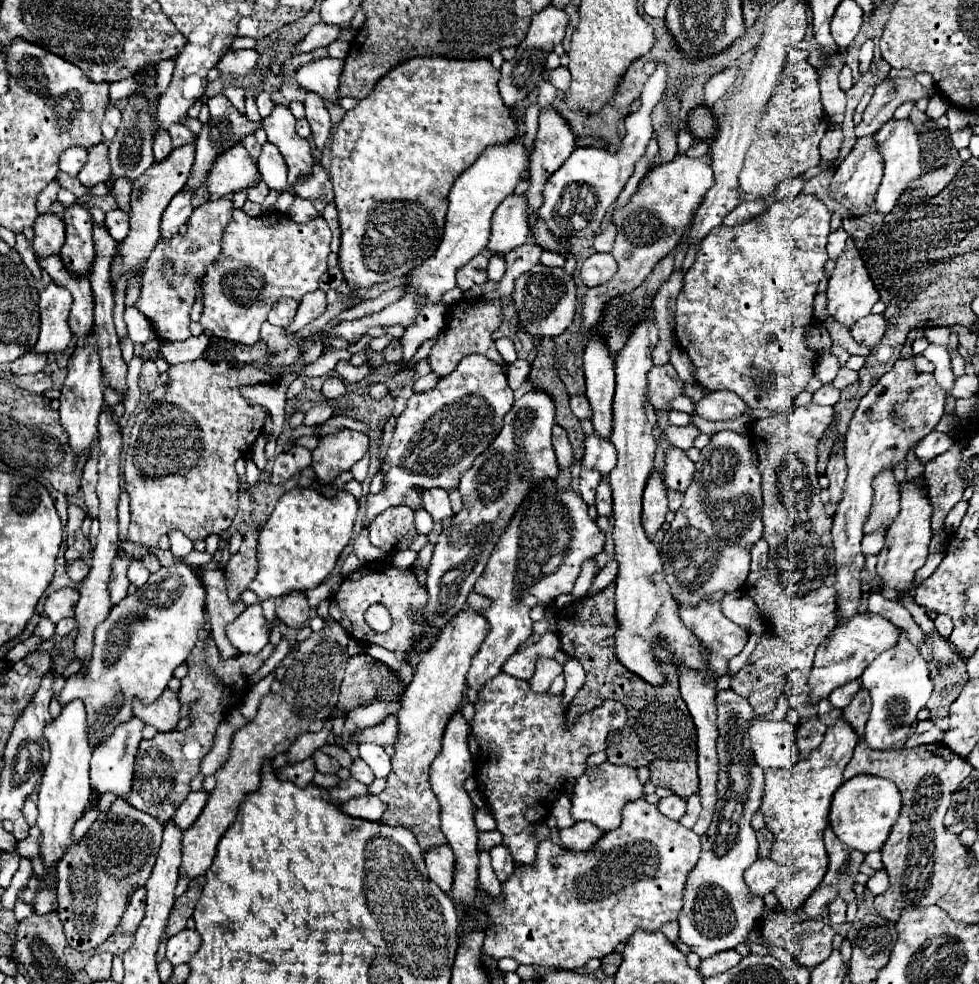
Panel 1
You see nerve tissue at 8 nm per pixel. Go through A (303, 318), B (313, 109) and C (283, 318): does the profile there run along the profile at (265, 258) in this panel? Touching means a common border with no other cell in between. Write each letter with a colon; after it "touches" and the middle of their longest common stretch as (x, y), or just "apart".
A: touches (307, 293)
B: apart
C: touches (278, 300)

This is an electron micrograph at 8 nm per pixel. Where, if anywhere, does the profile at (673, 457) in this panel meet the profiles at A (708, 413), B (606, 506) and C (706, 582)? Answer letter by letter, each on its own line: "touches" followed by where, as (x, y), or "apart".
A: apart
B: apart
C: touches (692, 478)

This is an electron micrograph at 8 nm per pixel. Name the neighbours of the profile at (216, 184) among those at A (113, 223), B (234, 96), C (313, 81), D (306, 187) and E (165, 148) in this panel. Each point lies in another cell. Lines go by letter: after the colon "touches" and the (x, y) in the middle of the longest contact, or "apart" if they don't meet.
A: apart
B: apart
C: apart
D: apart
E: apart

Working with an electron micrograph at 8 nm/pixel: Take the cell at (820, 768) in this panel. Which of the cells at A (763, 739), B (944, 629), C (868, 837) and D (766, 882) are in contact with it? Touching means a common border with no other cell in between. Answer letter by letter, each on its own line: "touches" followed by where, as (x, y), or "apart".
A: touches (783, 768)
B: apart
C: touches (830, 803)
D: touches (775, 862)

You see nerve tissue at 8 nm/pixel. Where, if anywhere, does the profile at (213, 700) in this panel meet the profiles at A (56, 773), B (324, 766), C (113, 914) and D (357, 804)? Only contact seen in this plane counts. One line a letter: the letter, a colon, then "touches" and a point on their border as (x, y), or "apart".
A: apart
B: apart
C: touches (144, 811)
D: apart

